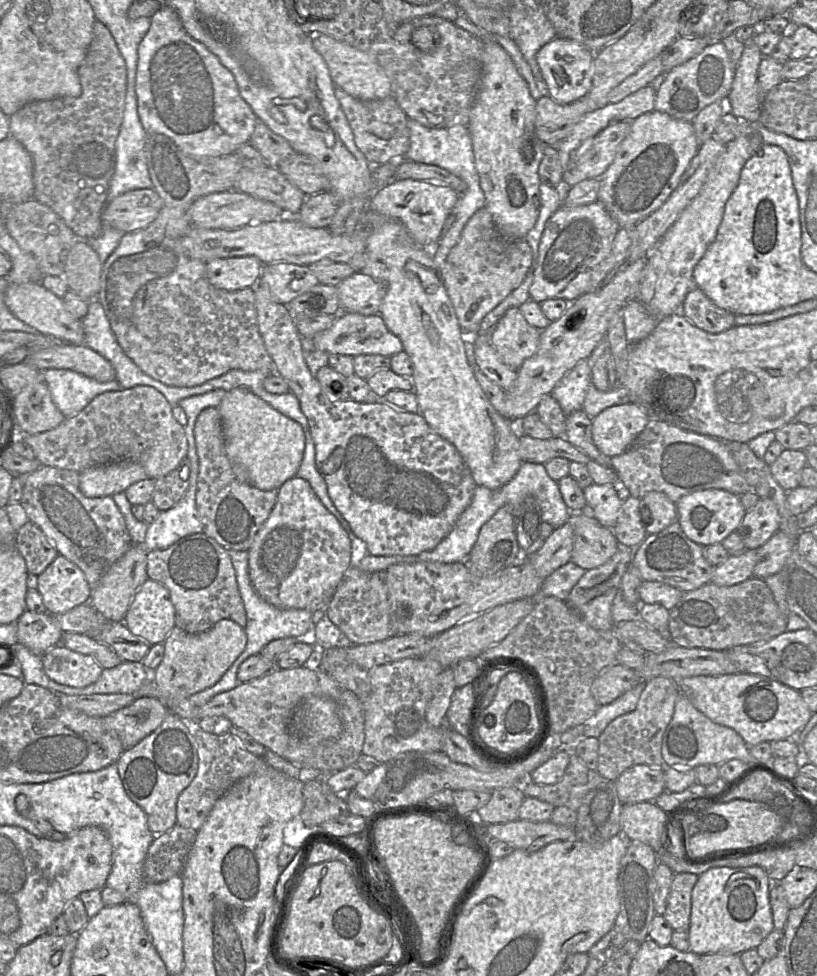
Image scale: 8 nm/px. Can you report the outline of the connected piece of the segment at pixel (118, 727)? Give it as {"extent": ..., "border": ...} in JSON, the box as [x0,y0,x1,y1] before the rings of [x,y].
{"extent":[103,697,169,749],"border":[[[138,697],[131,704],[103,717],[106,725],[116,732],[124,749],[137,744],[141,739],[154,731],[168,715],[169,710],[155,697]]]}

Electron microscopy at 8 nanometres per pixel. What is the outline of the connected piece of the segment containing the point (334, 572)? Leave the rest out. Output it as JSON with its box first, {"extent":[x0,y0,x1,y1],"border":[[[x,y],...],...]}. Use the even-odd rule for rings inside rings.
{"extent":[248,476,352,609],"border":[[[296,476],[291,479],[288,479],[278,489],[278,497],[276,500],[276,504],[274,505],[267,520],[258,530],[250,548],[248,549],[248,566],[251,583],[257,594],[275,607],[281,609],[326,609],[328,601],[331,599],[334,592],[336,591],[344,574],[352,566],[350,540],[351,539],[349,538],[345,529],[341,526],[335,516],[331,514],[321,503],[308,481]]]}

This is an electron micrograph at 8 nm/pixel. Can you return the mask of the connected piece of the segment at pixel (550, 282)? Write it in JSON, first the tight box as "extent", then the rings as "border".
{"extent":[529,201,620,304],"border":[[[598,201],[577,206],[561,206],[546,222],[539,247],[537,267],[529,289],[530,299],[541,304],[547,299],[575,301],[585,294],[591,272],[610,253],[620,226]]]}

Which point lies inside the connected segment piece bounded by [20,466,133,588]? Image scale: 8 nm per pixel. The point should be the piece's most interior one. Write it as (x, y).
(91, 532)

